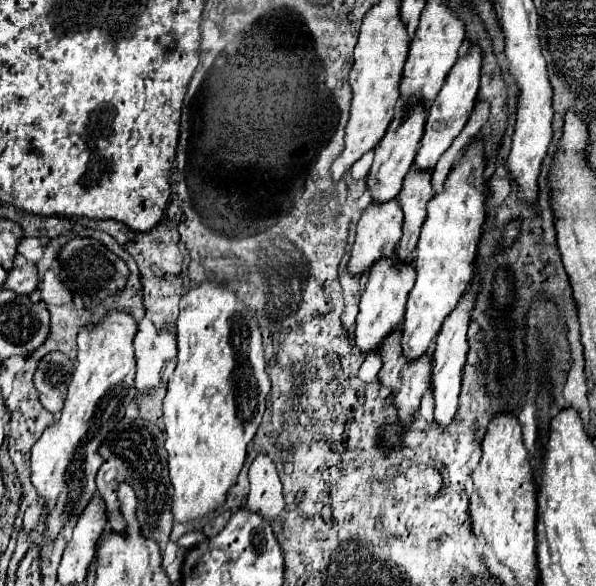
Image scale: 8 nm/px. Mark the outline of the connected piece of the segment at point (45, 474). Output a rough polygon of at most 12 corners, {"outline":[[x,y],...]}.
{"outline":[[136,321],[78,333],[60,417],[32,447],[46,539],[84,511],[134,393]]}

